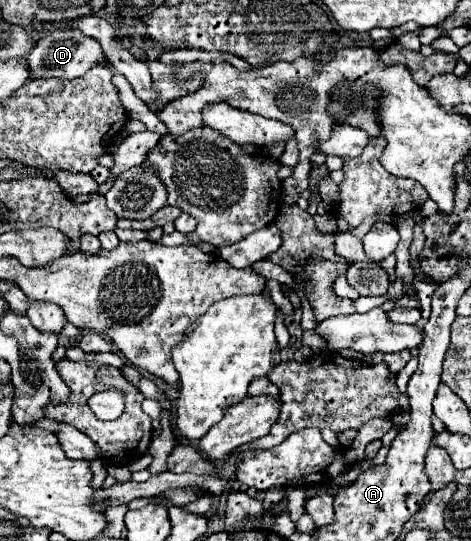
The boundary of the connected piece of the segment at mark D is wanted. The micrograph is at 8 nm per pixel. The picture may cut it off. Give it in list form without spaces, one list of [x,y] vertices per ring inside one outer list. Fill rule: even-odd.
[[[54,30],[50,36],[40,38],[38,44],[34,46],[34,50],[28,54],[28,66],[30,66],[32,80],[52,76],[62,82],[80,78],[92,66],[112,68],[112,64],[106,60],[106,54],[102,52],[102,46],[98,44],[98,40],[94,40],[90,36],[82,36],[82,32],[74,32],[74,30]]]

